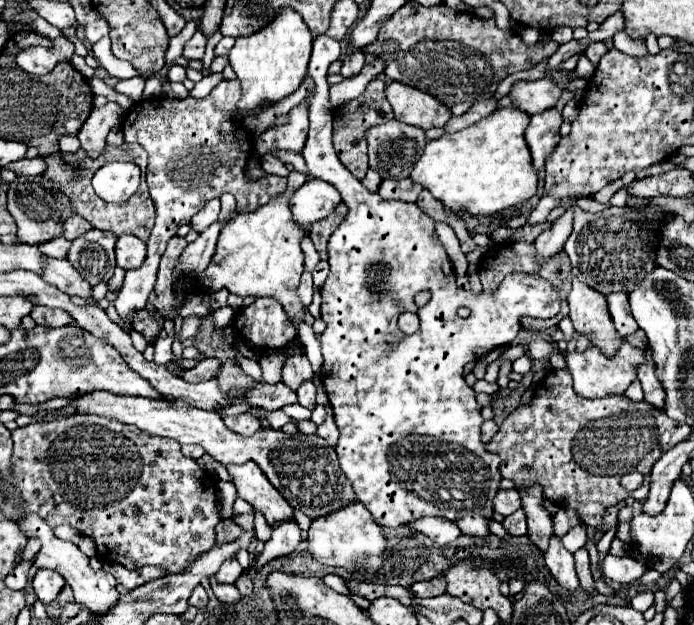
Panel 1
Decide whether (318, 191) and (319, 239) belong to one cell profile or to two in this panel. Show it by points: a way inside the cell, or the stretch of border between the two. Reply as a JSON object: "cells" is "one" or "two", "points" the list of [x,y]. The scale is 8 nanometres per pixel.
{"cells":"two","points":[[308,229],[315,222],[330,216],[331,212],[335,211],[335,208],[342,203]]}

